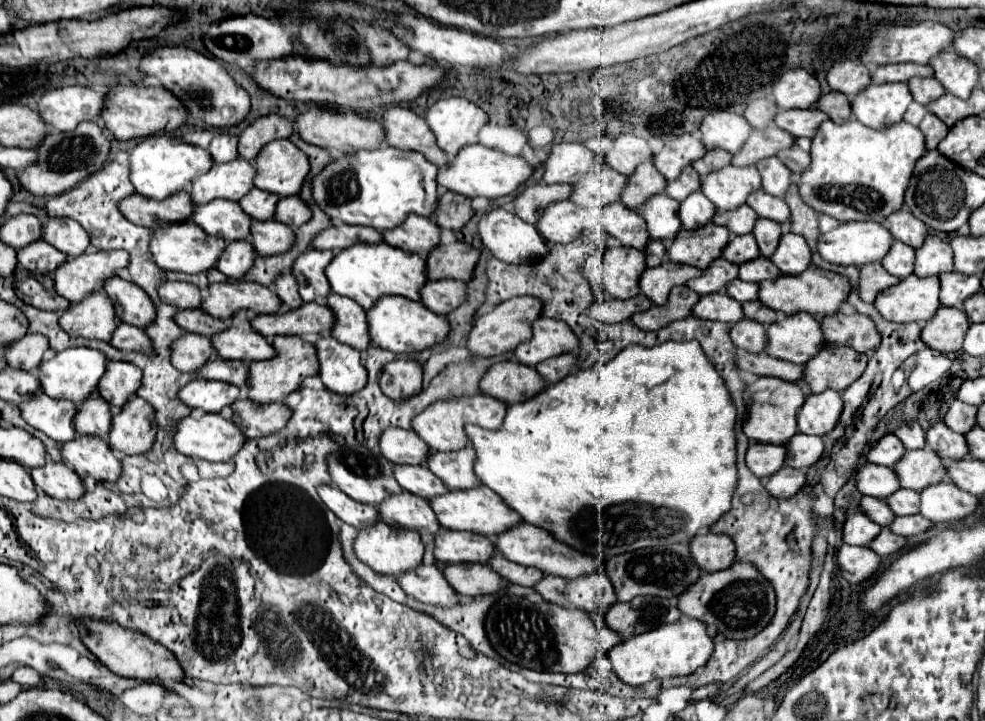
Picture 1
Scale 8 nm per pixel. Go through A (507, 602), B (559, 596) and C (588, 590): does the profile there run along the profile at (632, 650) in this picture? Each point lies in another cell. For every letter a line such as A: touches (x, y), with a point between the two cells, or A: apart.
A: touches (615, 645)
B: apart
C: apart

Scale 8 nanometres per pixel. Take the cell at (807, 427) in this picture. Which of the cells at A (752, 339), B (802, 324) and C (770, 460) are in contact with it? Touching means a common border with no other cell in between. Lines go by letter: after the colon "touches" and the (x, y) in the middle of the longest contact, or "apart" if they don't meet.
A: apart
B: apart
C: apart

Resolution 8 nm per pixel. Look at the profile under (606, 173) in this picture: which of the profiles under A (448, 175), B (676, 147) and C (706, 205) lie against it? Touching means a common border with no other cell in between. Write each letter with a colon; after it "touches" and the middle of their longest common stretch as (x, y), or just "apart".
A: apart
B: apart
C: apart

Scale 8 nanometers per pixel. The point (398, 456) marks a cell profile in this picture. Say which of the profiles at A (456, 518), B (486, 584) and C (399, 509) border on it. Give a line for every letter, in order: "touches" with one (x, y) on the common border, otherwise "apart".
A: apart
B: apart
C: apart

